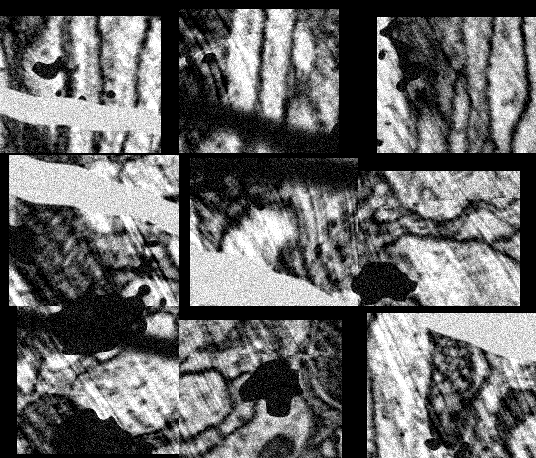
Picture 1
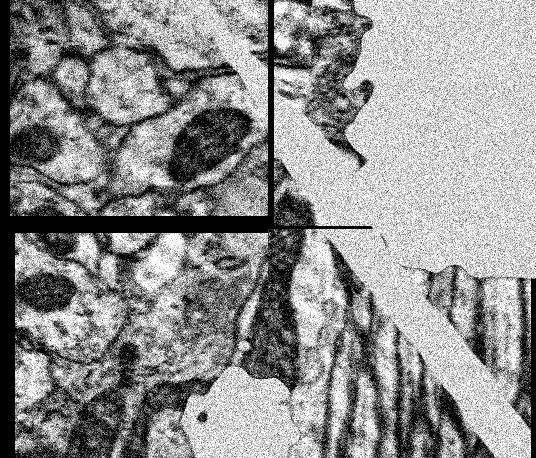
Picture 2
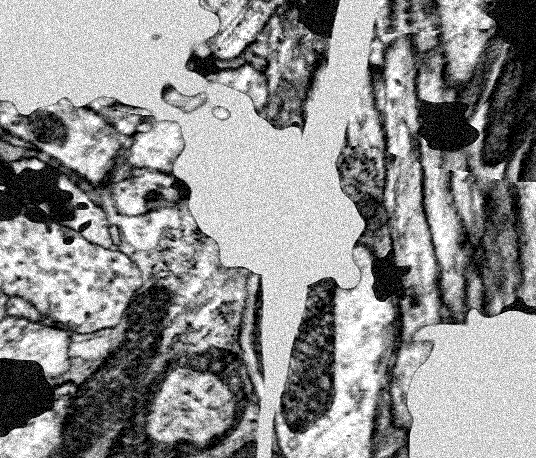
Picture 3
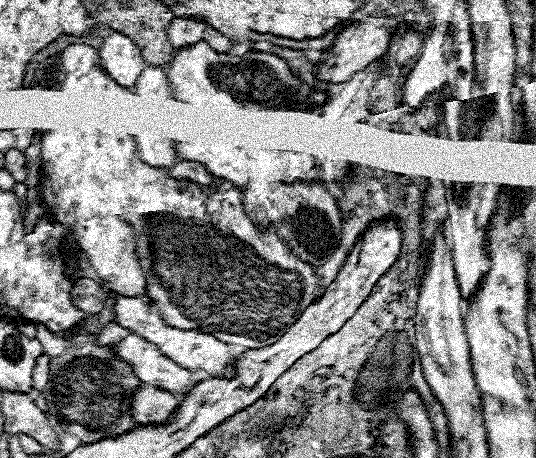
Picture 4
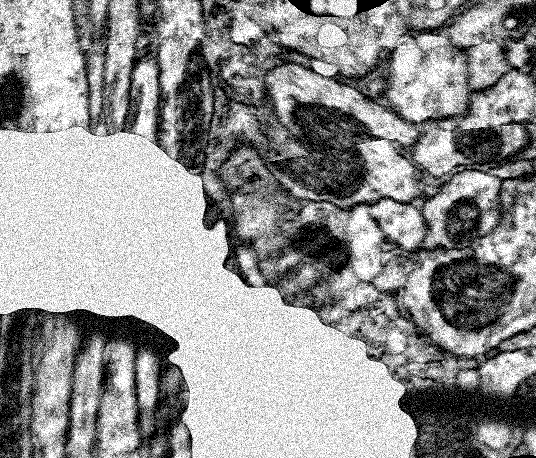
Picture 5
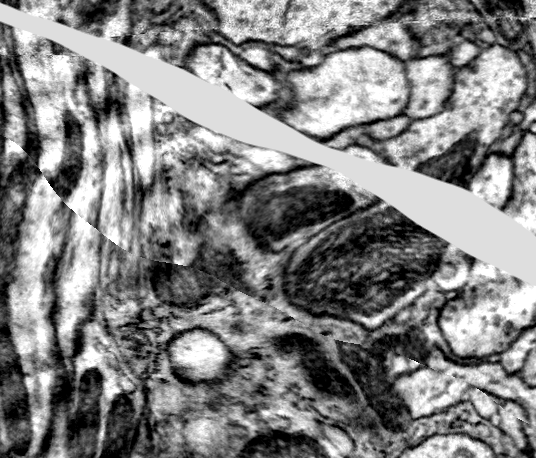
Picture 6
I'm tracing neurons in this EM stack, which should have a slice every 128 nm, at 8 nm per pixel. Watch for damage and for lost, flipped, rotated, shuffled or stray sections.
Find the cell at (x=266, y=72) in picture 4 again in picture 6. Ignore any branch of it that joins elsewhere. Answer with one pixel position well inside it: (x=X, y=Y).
(x=356, y=86)

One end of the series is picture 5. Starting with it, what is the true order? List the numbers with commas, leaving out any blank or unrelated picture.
5, 2, 3, 1, 6, 4

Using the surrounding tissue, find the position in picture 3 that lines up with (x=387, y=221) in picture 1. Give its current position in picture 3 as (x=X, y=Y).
(x=277, y=50)

